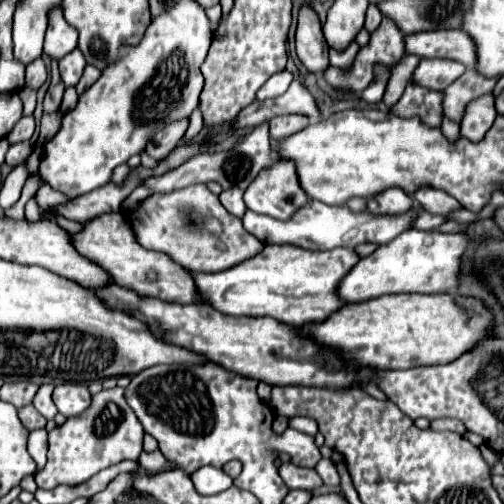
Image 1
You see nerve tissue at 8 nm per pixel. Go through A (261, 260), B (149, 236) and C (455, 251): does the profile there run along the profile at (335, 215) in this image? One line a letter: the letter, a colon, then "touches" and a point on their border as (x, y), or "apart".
A: touches (309, 249)
B: touches (250, 233)
C: touches (395, 237)

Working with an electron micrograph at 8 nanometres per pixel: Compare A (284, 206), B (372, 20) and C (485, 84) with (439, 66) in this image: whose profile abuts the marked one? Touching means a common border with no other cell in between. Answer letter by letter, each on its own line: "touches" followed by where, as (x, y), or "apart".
A: apart
B: apart
C: touches (455, 80)

